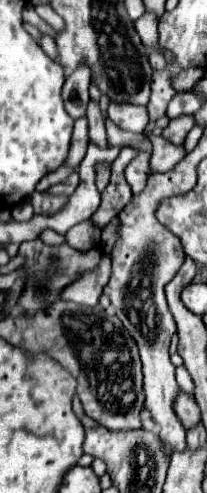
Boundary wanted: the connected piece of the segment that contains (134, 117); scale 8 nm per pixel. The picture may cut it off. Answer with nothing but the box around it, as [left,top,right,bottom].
[108,103,148,133]

